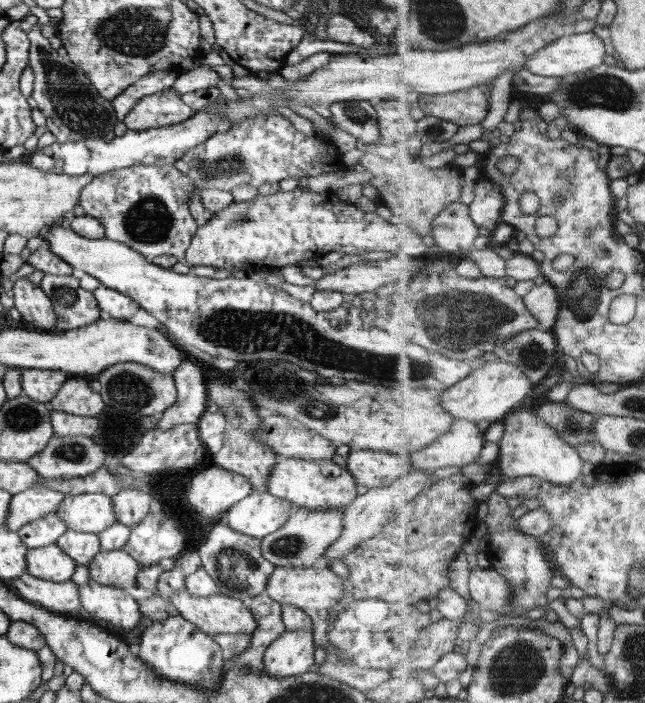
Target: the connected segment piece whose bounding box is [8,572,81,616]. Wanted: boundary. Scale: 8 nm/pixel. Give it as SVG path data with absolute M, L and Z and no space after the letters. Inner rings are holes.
M26 572L10 580L8 586L21 599L53 613L76 616L70 612L77 612L81 608L79 586L72 580L57 583L36 578Z

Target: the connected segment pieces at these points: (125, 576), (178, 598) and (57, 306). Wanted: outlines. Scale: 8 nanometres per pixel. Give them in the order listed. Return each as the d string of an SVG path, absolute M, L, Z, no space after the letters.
M123 549L101 551L87 564L89 576L106 586L134 586L142 566Z
M188 590L180 591L171 597L174 608L186 620L195 624L202 632L215 634L250 634L256 630L257 622L253 612L244 601L216 592L210 596L202 597Z
M45 274L39 286L51 301L57 331L91 324L103 315L94 296L80 288L78 278L73 275Z

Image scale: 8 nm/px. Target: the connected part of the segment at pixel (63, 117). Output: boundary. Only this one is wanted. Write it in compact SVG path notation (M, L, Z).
M37 21L28 32L29 66L20 76L19 89L24 97L33 96L38 110L46 116L48 131L58 142L81 141L89 138L102 139L114 130L119 118L111 101L106 100L88 80L84 72L69 60L64 60L50 47L50 41L40 33L42 24Z

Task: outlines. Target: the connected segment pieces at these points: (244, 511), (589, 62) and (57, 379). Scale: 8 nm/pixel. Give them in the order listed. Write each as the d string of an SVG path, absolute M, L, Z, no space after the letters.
M266 491L250 493L227 510L226 524L242 534L262 540L278 530L294 509L289 500L278 498Z
M596 32L572 33L529 56L525 66L536 74L561 78L598 68L606 62L606 54L608 48Z
M22 369L21 387L38 404L49 404L67 379L67 373L55 370Z

